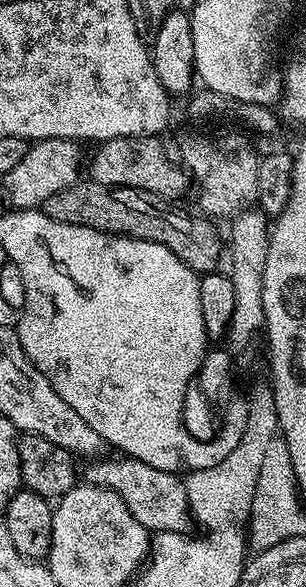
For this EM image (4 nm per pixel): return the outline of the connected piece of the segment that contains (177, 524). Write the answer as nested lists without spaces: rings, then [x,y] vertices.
[[[127,456],[116,458],[101,457],[93,461],[88,470],[86,482],[113,490],[125,501],[126,508],[149,532],[169,530],[183,534],[191,531],[194,519],[188,509],[188,489],[184,486],[184,478],[179,474],[162,472],[158,468],[150,468],[150,464],[142,464],[142,460]]]

